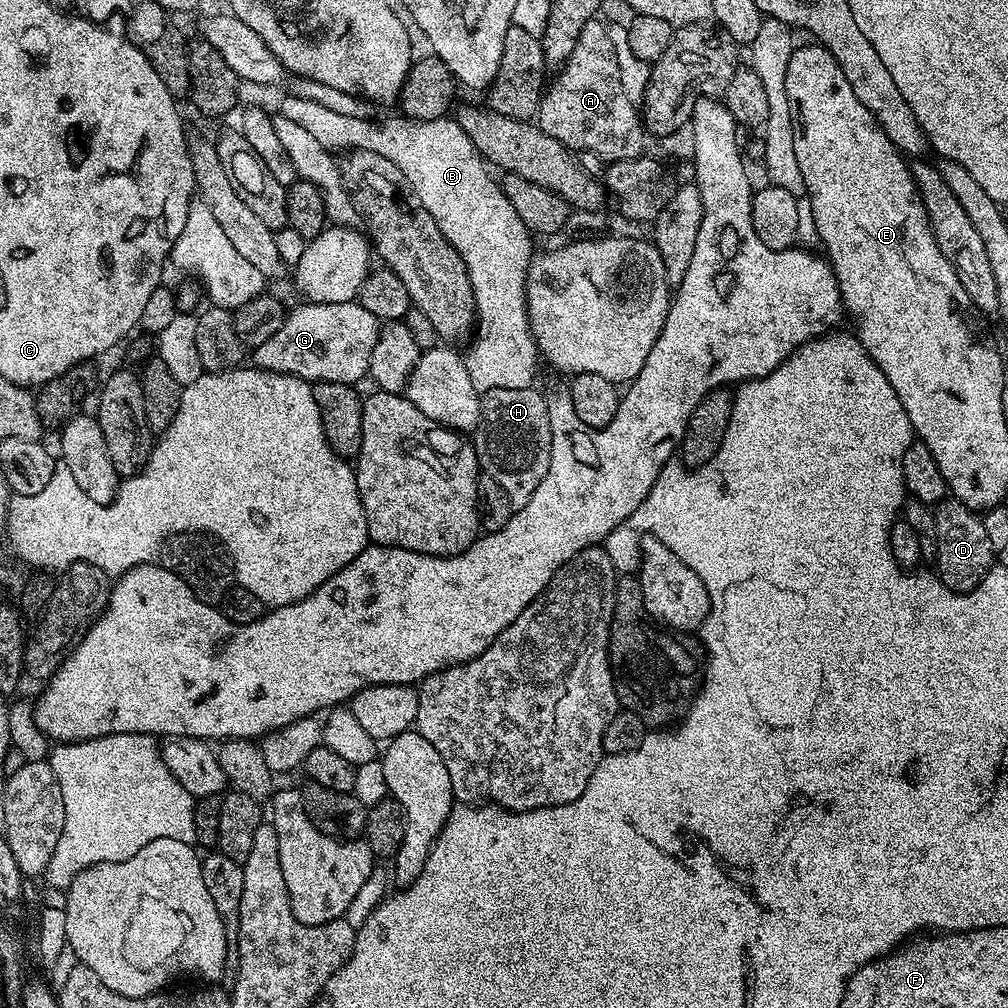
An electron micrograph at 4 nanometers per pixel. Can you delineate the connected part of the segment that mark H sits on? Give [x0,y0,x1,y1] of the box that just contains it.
[474,387,550,509]

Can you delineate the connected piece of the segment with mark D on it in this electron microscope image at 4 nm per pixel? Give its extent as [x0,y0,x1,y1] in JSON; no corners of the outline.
[935,498,994,592]

